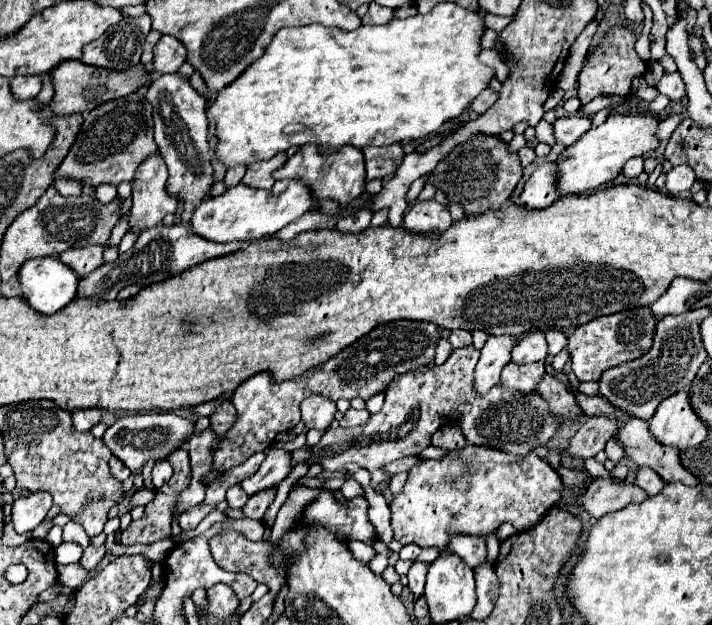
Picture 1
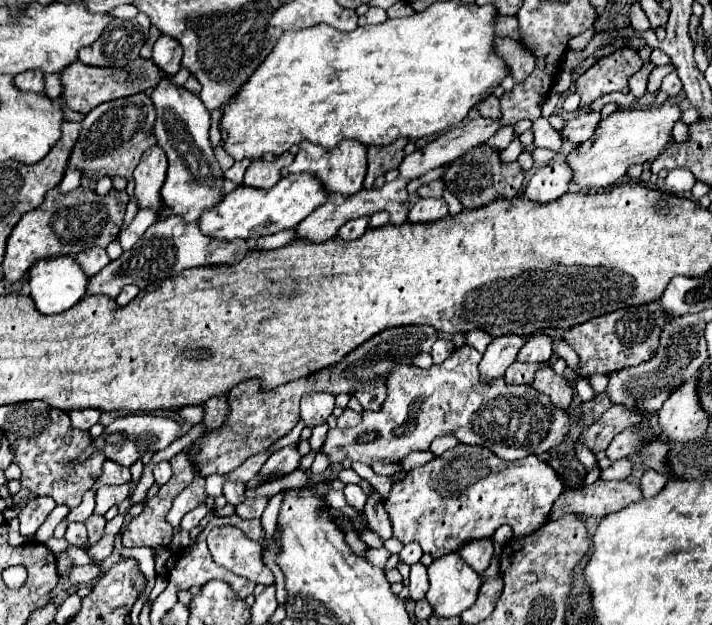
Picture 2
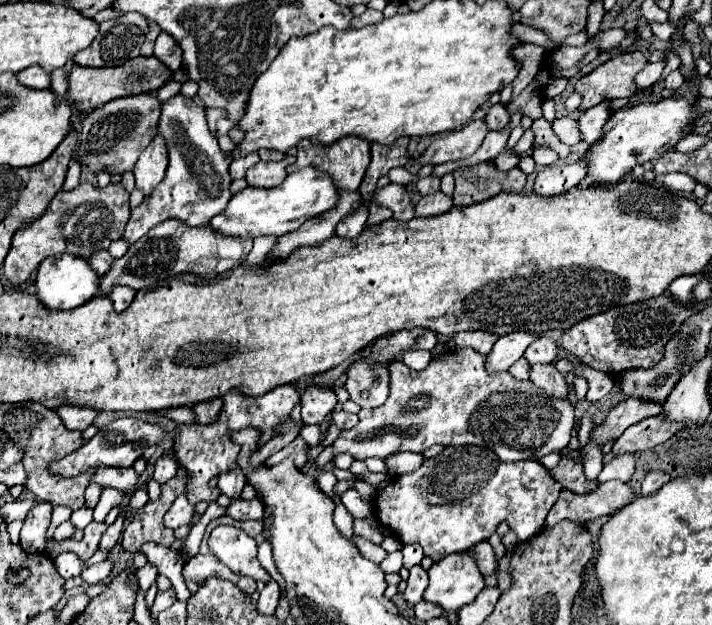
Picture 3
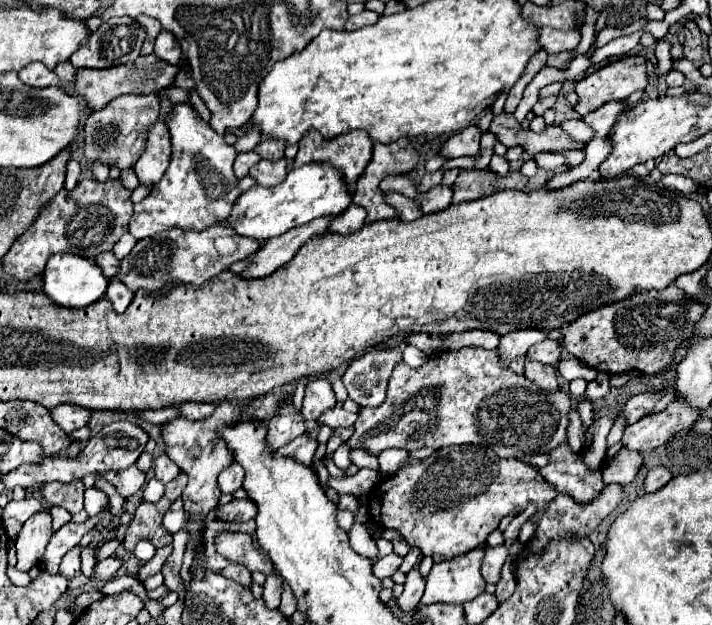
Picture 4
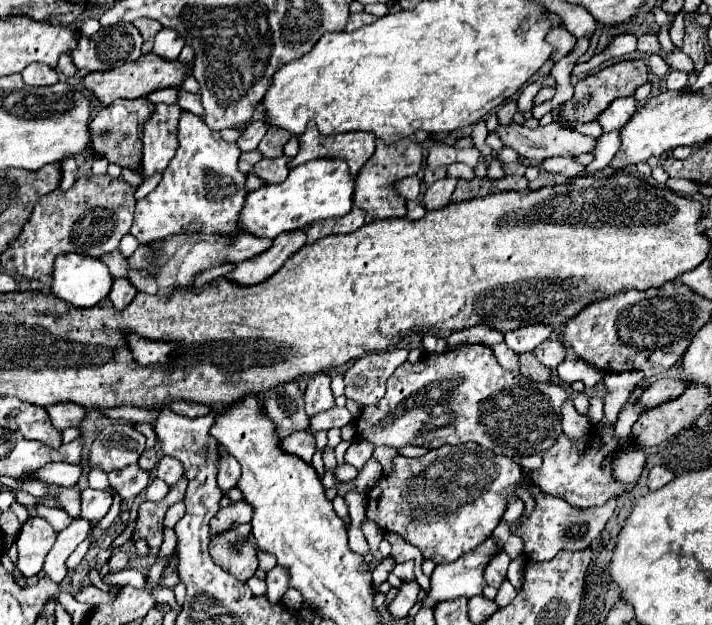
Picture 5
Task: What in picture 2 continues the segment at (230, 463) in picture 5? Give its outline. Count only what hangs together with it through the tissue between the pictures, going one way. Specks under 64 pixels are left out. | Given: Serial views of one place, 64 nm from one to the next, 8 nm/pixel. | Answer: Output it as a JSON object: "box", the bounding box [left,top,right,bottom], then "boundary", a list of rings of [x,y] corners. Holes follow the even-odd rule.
{"box":[224,480,246,506],"boundary":[[[232,480],[224,482],[224,496],[232,506],[236,506],[244,500],[244,490],[246,490],[244,482],[232,482]]]}

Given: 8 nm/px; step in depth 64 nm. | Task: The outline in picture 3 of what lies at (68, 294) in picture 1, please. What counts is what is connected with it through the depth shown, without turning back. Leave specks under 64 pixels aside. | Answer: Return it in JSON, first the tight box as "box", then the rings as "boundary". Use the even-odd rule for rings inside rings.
{"box":[36,254,100,310],"boundary":[[[58,254],[40,264],[38,278],[36,278],[36,290],[46,308],[72,310],[100,294],[100,276],[84,258],[78,258],[72,254]]]}

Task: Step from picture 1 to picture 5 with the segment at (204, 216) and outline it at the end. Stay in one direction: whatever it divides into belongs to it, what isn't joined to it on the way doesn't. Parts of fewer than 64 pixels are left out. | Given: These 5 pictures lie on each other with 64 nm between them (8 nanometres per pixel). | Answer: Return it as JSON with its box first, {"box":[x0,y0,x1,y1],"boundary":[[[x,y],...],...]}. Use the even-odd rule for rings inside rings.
{"box":[240,158,354,238],"boundary":[[[318,158],[292,168],[284,182],[250,192],[240,214],[240,224],[248,234],[276,238],[282,232],[304,228],[306,224],[312,224],[312,220],[344,216],[352,210],[352,194],[354,176],[350,174],[348,164],[340,158]]]}

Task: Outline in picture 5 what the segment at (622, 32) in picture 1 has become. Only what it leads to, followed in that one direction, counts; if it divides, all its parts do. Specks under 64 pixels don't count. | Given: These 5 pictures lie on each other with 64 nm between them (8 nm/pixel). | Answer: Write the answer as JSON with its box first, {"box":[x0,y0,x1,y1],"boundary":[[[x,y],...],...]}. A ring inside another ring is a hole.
{"box":[558,60,648,128],"boundary":[[[632,60],[632,62],[618,62],[612,64],[604,70],[600,70],[598,74],[592,74],[584,80],[580,80],[574,86],[574,96],[572,100],[564,102],[558,108],[558,122],[566,128],[574,128],[576,124],[584,124],[584,122],[594,122],[616,98],[622,96],[634,96],[636,88],[648,82],[648,68],[644,64],[644,60]]]}

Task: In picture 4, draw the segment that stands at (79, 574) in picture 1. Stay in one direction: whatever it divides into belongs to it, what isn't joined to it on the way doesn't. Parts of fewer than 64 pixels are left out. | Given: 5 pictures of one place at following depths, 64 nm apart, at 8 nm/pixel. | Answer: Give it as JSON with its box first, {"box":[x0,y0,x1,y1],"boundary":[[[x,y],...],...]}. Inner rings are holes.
{"box":[94,556,122,580],"boundary":[[[110,556],[110,558],[102,560],[102,562],[98,562],[94,580],[108,580],[108,578],[112,578],[120,570],[120,566],[122,566],[122,560],[116,558],[116,556]]]}

